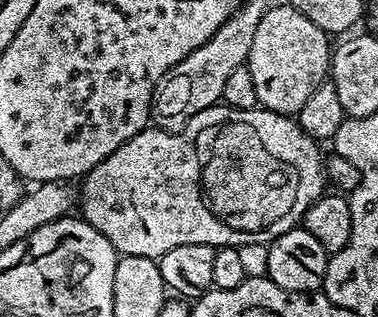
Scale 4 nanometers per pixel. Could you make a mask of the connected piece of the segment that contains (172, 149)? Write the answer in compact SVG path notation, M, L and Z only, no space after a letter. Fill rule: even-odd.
M227 105L207 107L202 109L202 113L190 117L179 129L145 129L130 137L130 141L118 145L118 149L114 149L114 153L110 153L106 161L94 165L94 169L83 176L79 184L81 187L78 187L78 211L87 223L94 225L94 229L102 233L102 237L106 237L106 241L110 241L110 245L114 245L114 249L121 256L133 255L159 261L166 253L170 253L170 249L178 249L178 245L210 245L219 249L255 243L269 244L282 237L282 233L286 233L291 227L297 226L311 203L325 194L325 156L320 155L320 147L321 144L311 139L293 116L265 111L259 105L250 109L234 109Z

